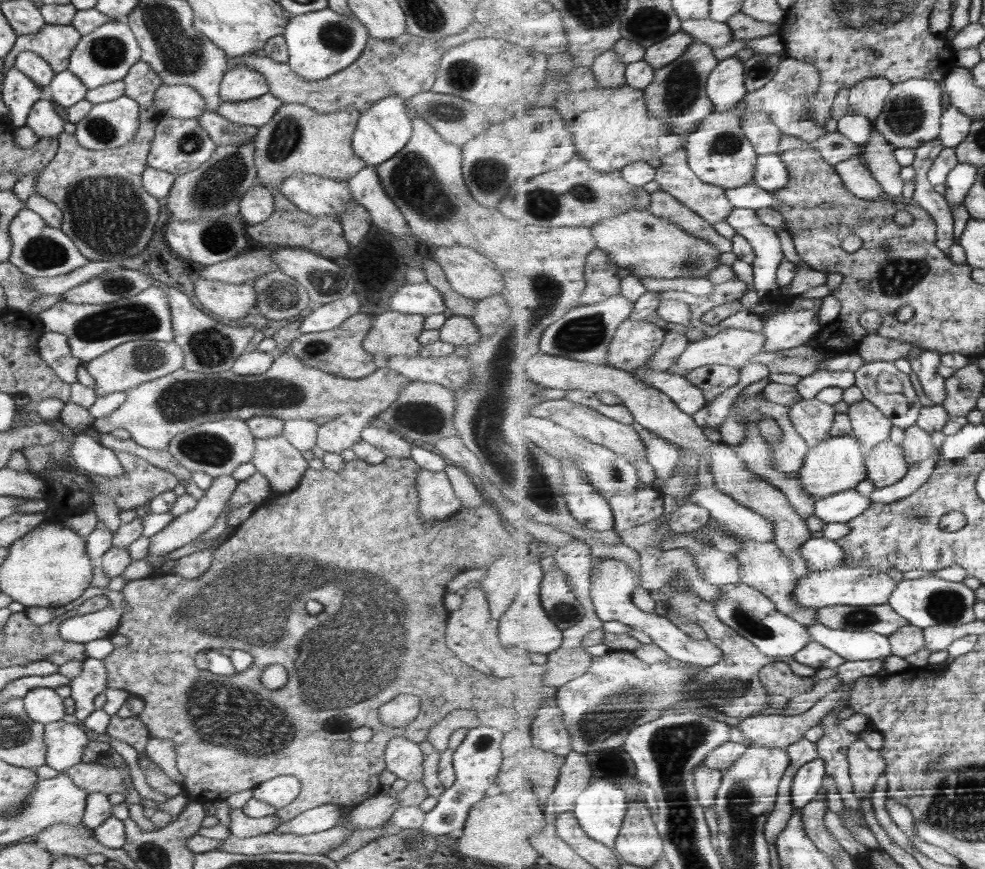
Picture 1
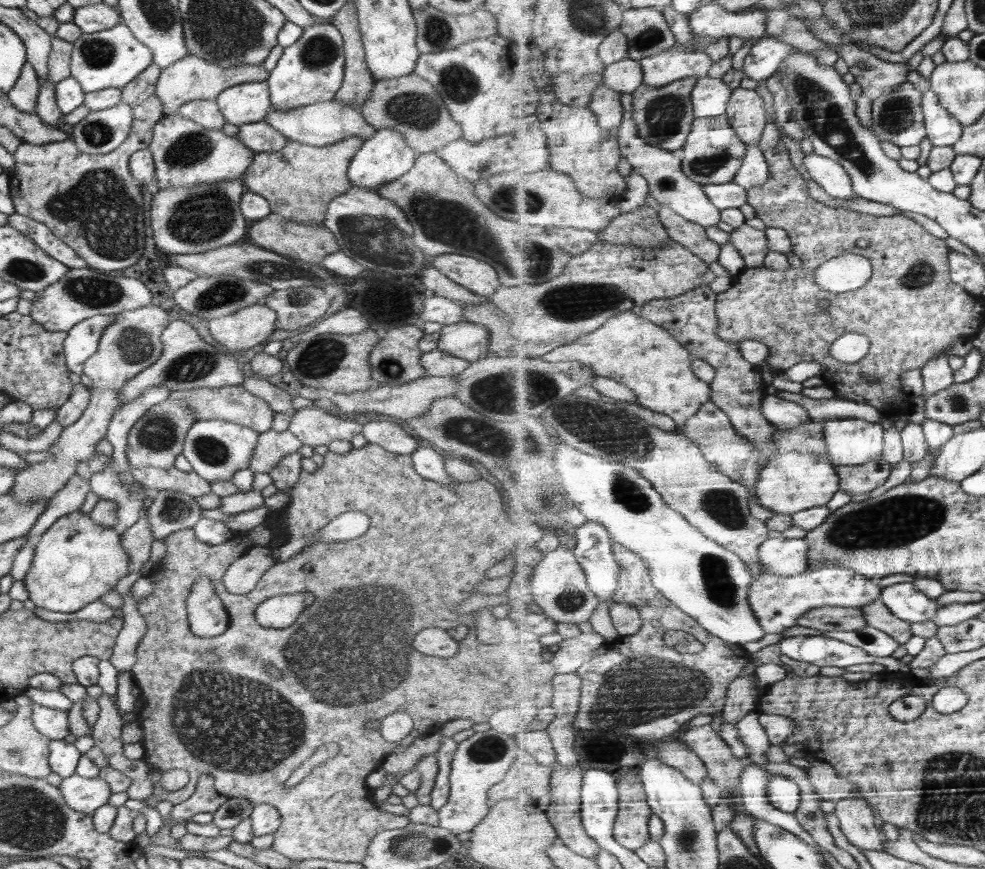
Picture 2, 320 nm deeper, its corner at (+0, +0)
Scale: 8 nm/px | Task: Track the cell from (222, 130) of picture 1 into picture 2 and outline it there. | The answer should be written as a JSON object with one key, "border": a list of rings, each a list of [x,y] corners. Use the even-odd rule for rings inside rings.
{"border":[[[266,121],[241,124],[236,138],[254,154],[280,151],[288,143],[288,139]]]}

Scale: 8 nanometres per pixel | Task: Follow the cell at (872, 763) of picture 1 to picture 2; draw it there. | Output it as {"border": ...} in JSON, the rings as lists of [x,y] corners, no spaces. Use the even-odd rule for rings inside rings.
{"border":[[[853,794],[837,804],[834,812],[849,842],[863,850],[884,852],[886,844],[880,830],[876,828],[875,809],[862,795]]]}

